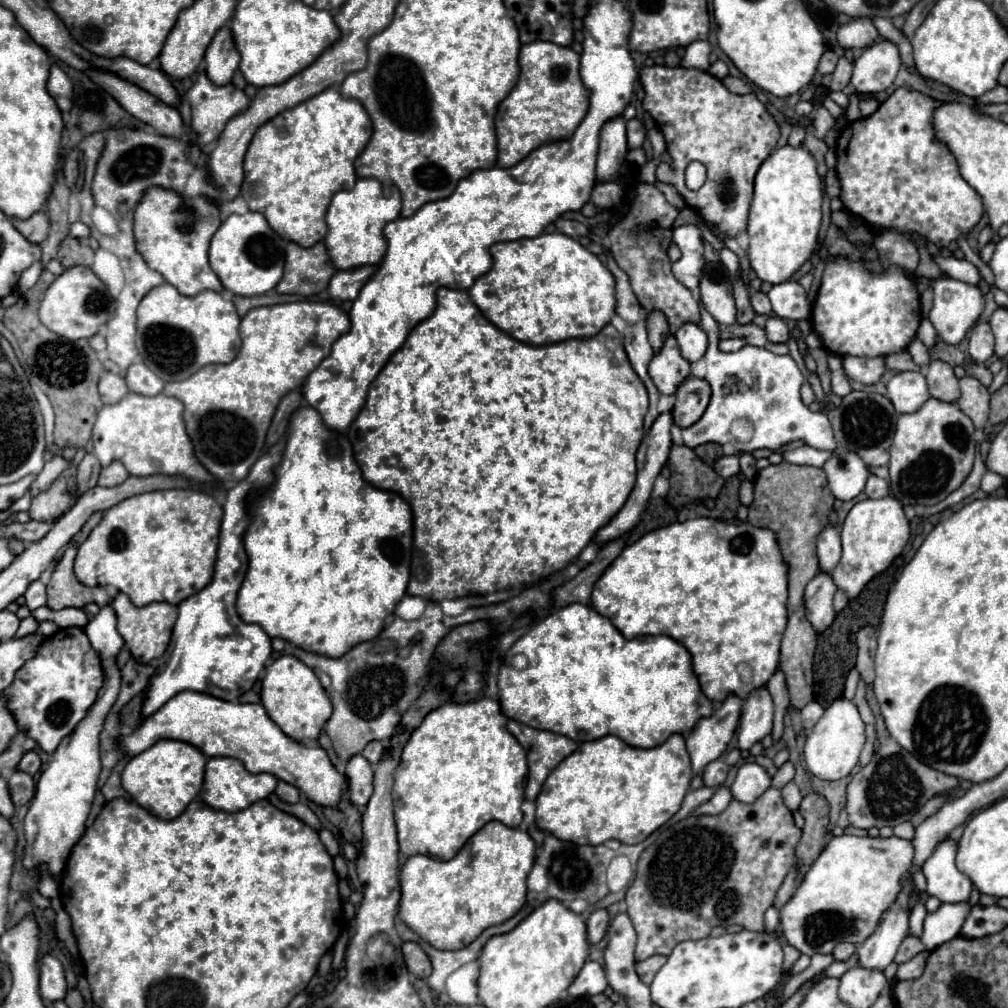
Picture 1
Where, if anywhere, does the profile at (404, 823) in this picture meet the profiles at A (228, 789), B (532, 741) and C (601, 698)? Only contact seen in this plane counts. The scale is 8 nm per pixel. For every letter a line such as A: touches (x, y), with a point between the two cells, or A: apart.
A: apart
B: touches (524, 751)
C: touches (500, 708)

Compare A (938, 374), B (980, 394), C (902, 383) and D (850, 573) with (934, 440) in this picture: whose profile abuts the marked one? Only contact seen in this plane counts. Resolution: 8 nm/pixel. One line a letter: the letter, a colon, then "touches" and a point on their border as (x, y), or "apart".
A: touches (943, 400)
B: touches (967, 416)
C: touches (917, 409)
D: touches (896, 498)

